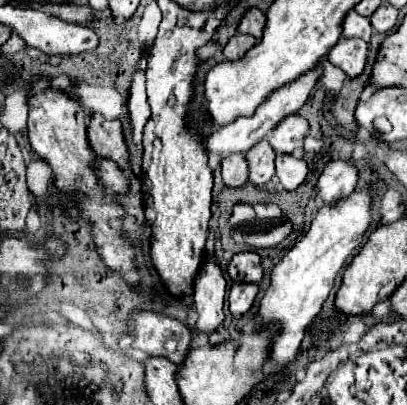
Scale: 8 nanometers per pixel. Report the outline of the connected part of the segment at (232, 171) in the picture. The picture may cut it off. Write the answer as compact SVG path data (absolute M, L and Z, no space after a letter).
M235 153L225 157L221 163L221 175L226 186L238 188L249 179L249 165L245 153Z

